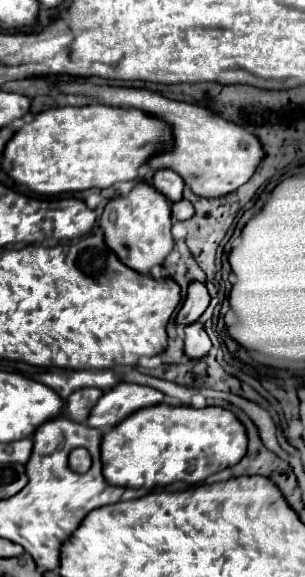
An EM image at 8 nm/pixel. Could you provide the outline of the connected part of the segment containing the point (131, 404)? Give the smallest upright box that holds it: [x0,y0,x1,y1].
[87,383,163,429]

